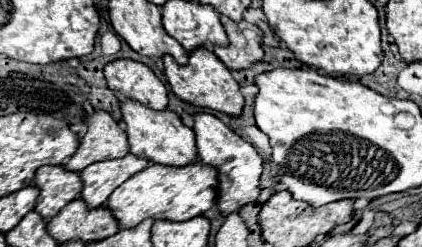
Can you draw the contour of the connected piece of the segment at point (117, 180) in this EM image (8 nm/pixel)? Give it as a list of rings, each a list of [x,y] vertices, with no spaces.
[[[126,154],[124,158],[102,160],[90,164],[86,170],[80,172],[84,180],[82,198],[90,208],[102,206],[112,190],[116,190],[124,180],[134,176],[138,170],[146,168],[150,162],[146,158],[138,158],[134,154]]]

